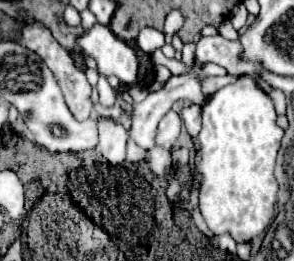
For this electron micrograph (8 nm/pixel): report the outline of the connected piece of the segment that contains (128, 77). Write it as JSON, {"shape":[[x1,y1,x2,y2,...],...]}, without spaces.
{"shape":[[95,25,91,31,77,39,85,55,91,55,99,63,99,71,109,77,115,75,123,85,133,85,137,81,137,55,135,51,105,25]]}

